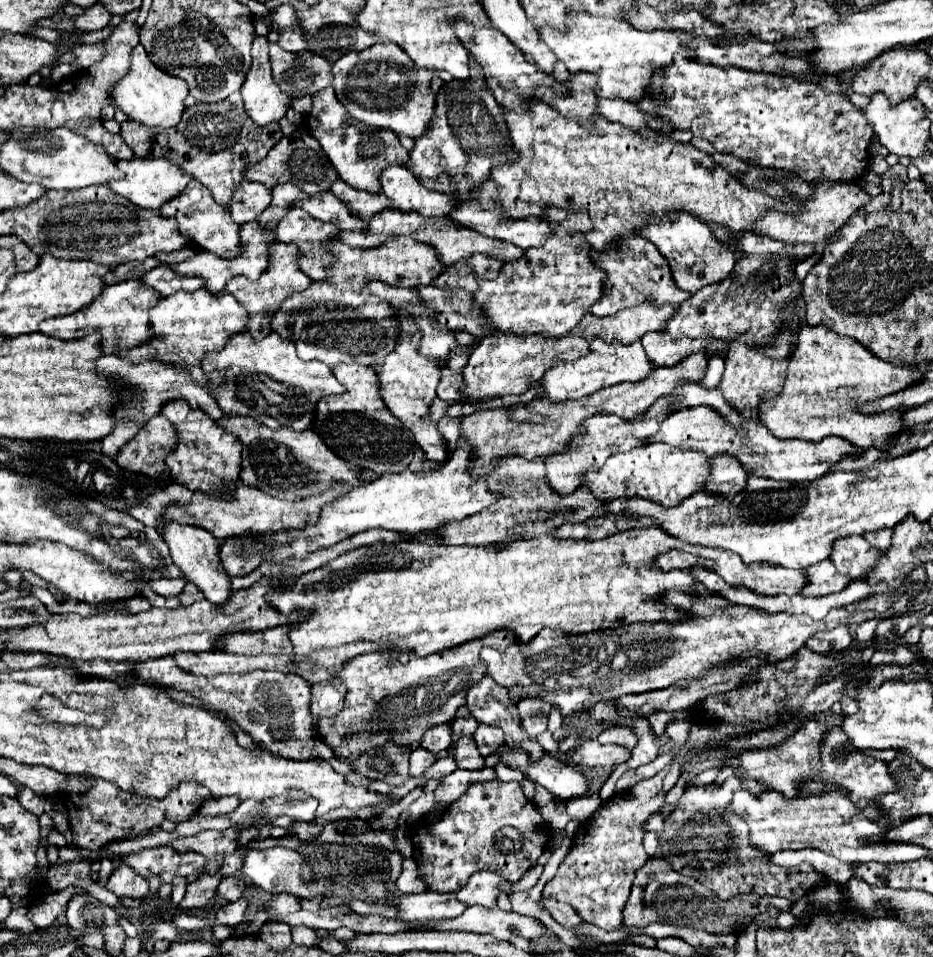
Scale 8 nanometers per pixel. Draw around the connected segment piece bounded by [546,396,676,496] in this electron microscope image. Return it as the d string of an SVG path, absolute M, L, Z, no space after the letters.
M662 396L662 400L654 402L654 406L650 406L648 418L642 422L624 422L618 416L608 416L608 414L598 414L592 416L584 422L584 428L578 436L572 438L570 442L570 452L568 454L554 454L546 458L546 470L548 470L548 480L550 486L560 492L562 496L574 492L576 488L582 486L582 472L586 472L586 468L598 468L598 464L604 464L612 454L616 452L626 452L630 448L636 448L640 444L646 444L646 440L658 432L660 424L674 412L674 402L670 396Z

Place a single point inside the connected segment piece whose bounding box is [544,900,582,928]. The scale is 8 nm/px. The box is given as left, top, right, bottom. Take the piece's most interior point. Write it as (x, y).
(565, 916)

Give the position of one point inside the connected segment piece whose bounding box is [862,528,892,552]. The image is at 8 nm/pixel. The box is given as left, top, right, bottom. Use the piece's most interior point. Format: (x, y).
(881, 539)

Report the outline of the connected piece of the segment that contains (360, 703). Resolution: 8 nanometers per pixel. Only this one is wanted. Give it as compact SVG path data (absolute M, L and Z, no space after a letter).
M498 630L490 636L482 636L482 640L450 648L450 652L436 652L434 656L424 658L410 656L408 664L388 660L384 652L358 656L338 674L338 678L348 686L344 710L334 720L322 718L318 722L318 730L336 756L348 762L386 742L394 742L398 746L420 742L422 734L432 726L452 722L456 710L466 704L468 688L486 676L486 668L482 668L480 662L480 650L490 646L503 652L516 640L514 633Z

